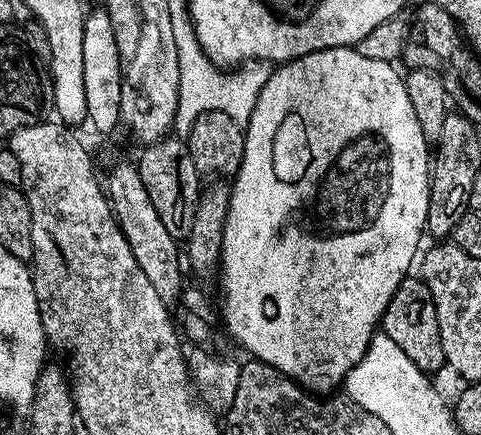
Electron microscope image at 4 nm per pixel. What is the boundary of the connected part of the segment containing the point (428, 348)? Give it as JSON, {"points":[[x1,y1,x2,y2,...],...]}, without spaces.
{"points":[[410,274,395,290,391,302,383,317,383,332,389,337,389,343,398,353,401,352,408,363,419,366,426,374,434,374,446,367,443,338,439,338,439,318,435,314,435,302,431,290,420,275]]}

